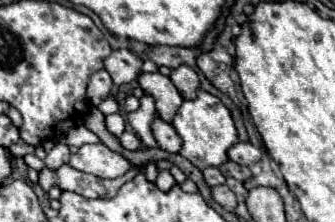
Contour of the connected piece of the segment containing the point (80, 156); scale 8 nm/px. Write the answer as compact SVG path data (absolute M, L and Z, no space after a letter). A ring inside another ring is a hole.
M103 143L81 145L71 155L69 165L83 173L91 173L103 179L121 177L129 169L129 161L121 153L115 153L109 147L105 147Z

